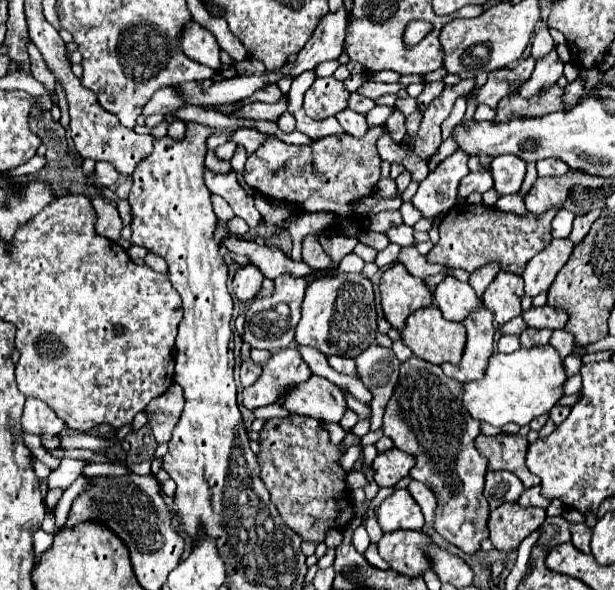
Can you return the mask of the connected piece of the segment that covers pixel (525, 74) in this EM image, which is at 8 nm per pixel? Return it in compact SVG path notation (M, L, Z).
M532 55L524 57L516 67L508 67L508 69L500 69L500 71L492 71L488 75L488 81L484 87L480 87L476 91L476 99L478 103L484 103L488 107L496 107L496 103L518 91L516 83L526 83L534 71L534 63L536 59Z

